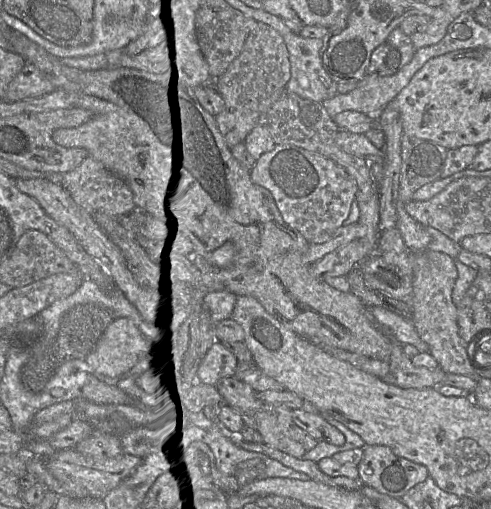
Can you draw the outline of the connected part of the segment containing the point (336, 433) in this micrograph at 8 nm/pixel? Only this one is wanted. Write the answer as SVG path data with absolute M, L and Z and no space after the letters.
M296 409L292 410L292 416L294 422L316 441L325 441L337 446L346 441L344 435L321 414Z

